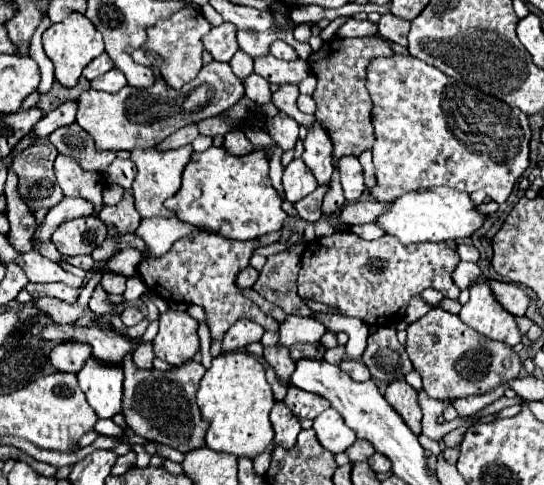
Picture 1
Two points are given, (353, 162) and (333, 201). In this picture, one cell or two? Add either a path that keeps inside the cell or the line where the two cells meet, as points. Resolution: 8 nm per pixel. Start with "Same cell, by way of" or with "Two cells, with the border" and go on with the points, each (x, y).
Two cells, with the border (335, 167), (338, 169), (338, 174), (340, 175), (340, 182), (344, 191), (346, 202)

